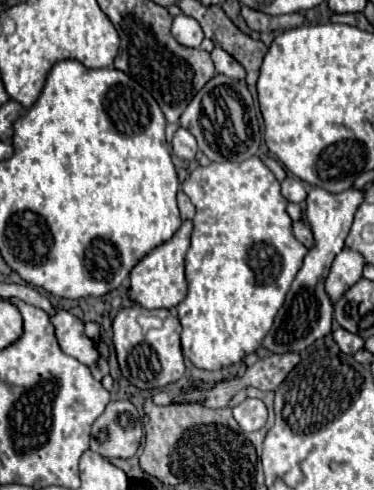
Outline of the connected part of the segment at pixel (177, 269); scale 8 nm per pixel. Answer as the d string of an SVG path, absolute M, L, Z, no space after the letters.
M183 221L179 231L153 251L149 251L129 273L131 285L129 285L129 299L145 309L173 309L179 305L187 295L187 281L185 281L185 251L189 249L189 237L193 231L191 221Z

